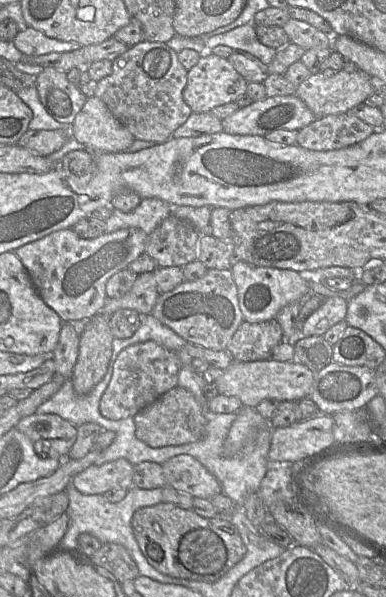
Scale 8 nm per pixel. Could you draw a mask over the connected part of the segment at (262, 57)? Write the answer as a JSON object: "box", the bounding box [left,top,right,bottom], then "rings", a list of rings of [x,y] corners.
{"box":[205,23,277,65],"rings":[[[253,23],[241,25],[226,33],[215,35],[205,42],[207,52],[212,52],[213,48],[219,45],[249,52],[266,65],[270,64],[277,53],[276,49],[260,43]]]}

